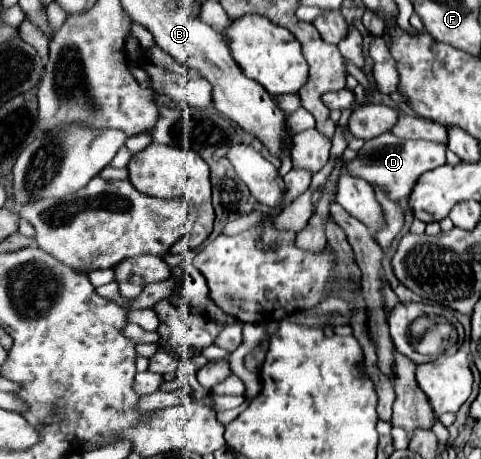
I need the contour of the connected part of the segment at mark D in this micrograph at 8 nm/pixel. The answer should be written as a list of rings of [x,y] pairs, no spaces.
[[[384,133],[372,141],[366,141],[364,147],[358,151],[358,159],[348,165],[352,173],[364,177],[370,185],[384,185],[388,195],[396,201],[408,197],[418,181],[418,177],[430,169],[436,169],[446,163],[446,145],[436,141],[400,141],[392,137],[392,133]]]

